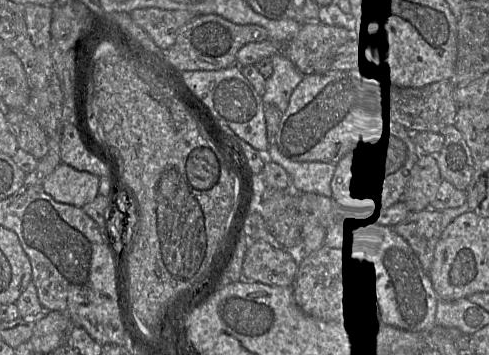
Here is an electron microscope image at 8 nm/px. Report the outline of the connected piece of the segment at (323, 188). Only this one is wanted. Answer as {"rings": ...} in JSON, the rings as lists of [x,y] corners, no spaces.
{"rings":[[[270,144],[265,155],[266,161],[277,163],[288,172],[291,187],[295,191],[316,193],[332,198],[331,179],[336,164],[292,161],[280,152],[276,144]]]}

